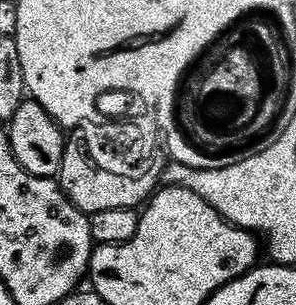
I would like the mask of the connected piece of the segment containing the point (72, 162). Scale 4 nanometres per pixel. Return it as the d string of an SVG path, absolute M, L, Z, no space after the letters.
M81 138L66 139L66 148L60 161L60 169L56 176L62 186L62 192L76 205L76 209L85 211L87 215L96 213L100 209L120 209L121 207L137 208L149 200L156 184L161 180L163 164L153 161L148 173L134 176L113 174L110 170L100 169L95 158L89 153L89 147Z

